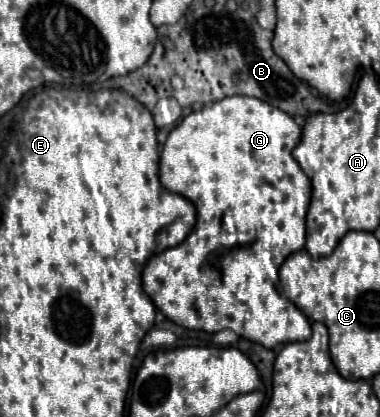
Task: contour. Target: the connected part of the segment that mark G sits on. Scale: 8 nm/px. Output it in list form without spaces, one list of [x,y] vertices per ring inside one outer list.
[[[250,96],[222,98],[188,114],[168,134],[159,160],[160,182],[196,206],[198,222],[182,244],[152,256],[142,272],[144,292],[166,318],[184,328],[210,334],[232,330],[264,348],[308,340],[312,334],[308,318],[290,300],[284,300],[278,288],[278,268],[290,254],[302,250],[306,244],[304,220],[312,188],[308,176],[300,172],[292,156],[292,150],[300,144],[300,136],[302,130],[290,114]]]

